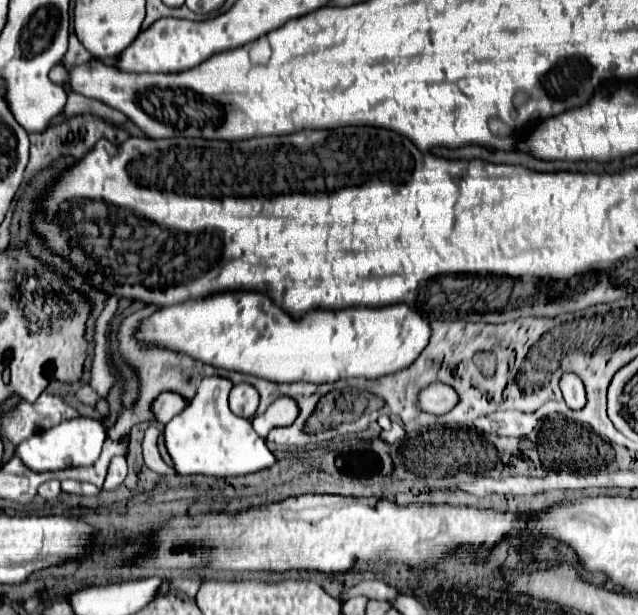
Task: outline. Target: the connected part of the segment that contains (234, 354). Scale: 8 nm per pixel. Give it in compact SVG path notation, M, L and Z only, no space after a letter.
M232 291L214 295L210 299L198 299L194 303L186 301L174 307L158 309L150 317L142 319L136 329L136 339L148 347L160 347L166 351L182 353L192 359L198 359L206 365L232 369L240 373L250 373L254 377L290 383L290 381L308 381L308 383L334 383L338 379L350 377L366 377L378 379L382 375L396 373L406 369L420 351L428 345L430 325L424 321L416 311L408 305L390 305L382 309L368 309L368 307L354 307L342 311L310 311L304 315L302 321L292 319L280 307L272 303L270 297L254 291Z

